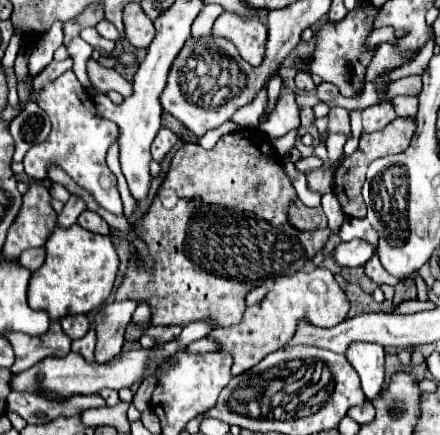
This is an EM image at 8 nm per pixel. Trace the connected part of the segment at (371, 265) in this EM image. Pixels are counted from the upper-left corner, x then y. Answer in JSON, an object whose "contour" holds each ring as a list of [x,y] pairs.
{"contour":[[[374,254],[374,258],[370,258],[370,262],[366,262],[364,270],[366,270],[366,274],[368,274],[376,284],[392,284],[392,286],[396,286],[396,282],[400,282],[400,278],[392,276],[390,272],[386,272],[386,270],[382,268],[378,254]]]}

